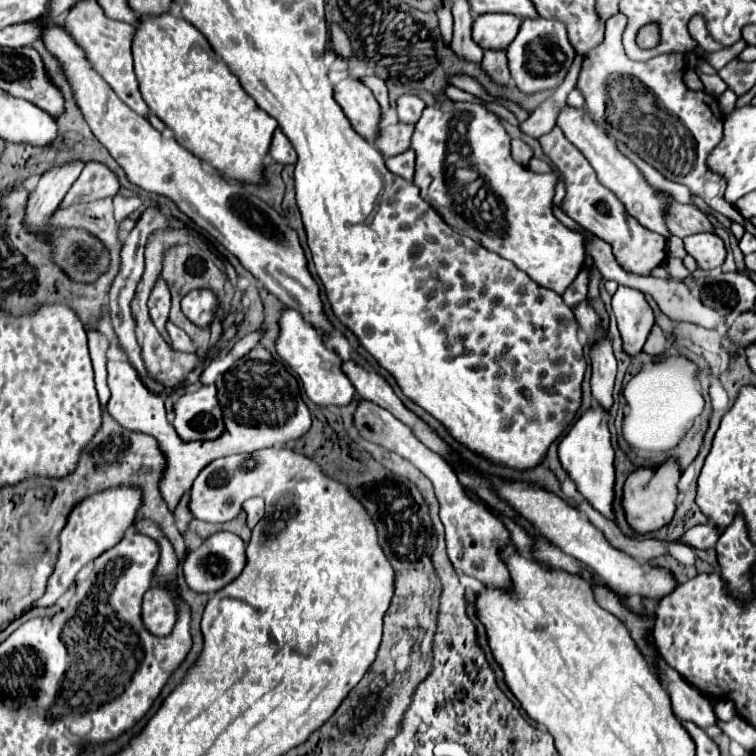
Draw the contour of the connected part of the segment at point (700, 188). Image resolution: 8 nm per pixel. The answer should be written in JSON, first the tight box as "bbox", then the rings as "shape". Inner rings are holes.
{"bbox":[576,14,744,224],"shape":[[[614,14],[606,20],[606,32],[604,32],[604,40],[600,42],[600,46],[596,48],[596,52],[592,50],[590,56],[584,56],[582,62],[582,70],[578,74],[578,82],[576,82],[576,90],[582,92],[586,106],[590,110],[592,120],[596,120],[596,124],[600,124],[600,128],[604,128],[604,132],[608,132],[608,136],[616,138],[618,142],[626,144],[628,150],[632,150],[636,156],[640,156],[644,162],[648,162],[650,166],[654,166],[658,172],[662,172],[668,180],[684,184],[690,188],[690,192],[694,196],[704,198],[704,202],[728,216],[730,220],[736,220],[740,224],[744,224],[744,218],[740,216],[740,212],[728,204],[724,200],[724,188],[726,182],[720,174],[712,172],[708,168],[708,156],[712,154],[712,150],[716,148],[716,144],[720,144],[722,140],[722,130],[724,130],[724,120],[718,108],[718,100],[712,98],[706,92],[690,92],[682,80],[684,72],[686,72],[686,64],[684,54],[672,52],[650,58],[646,62],[632,62],[622,48],[622,32],[624,32],[624,14]],[[660,106],[672,116],[662,116],[660,118]]]}

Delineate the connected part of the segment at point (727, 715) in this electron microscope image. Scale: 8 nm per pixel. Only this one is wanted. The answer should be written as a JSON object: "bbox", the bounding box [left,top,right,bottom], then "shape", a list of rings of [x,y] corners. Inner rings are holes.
{"bbox":[716,700,736,722],"shape":[[[720,700],[716,704],[716,716],[718,718],[724,718],[724,722],[732,720],[736,716],[736,710],[734,710],[734,704],[730,700]]]}

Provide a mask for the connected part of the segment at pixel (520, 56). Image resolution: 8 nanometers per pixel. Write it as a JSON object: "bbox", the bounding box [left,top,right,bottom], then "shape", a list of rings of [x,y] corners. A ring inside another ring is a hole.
{"bbox":[506,18,576,94],"shape":[[[536,18],[536,20],[524,20],[520,26],[518,36],[506,50],[508,56],[508,68],[510,74],[524,94],[536,94],[542,90],[554,90],[560,86],[560,82],[566,78],[572,60],[576,56],[576,50],[566,38],[566,28],[562,22]]]}

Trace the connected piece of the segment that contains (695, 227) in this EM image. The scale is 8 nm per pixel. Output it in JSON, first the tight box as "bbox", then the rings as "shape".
{"bbox":[668,200,714,238],"shape":[[[676,200],[668,212],[668,228],[670,234],[678,238],[686,238],[698,232],[714,232],[714,224],[708,220],[704,212],[700,212],[696,206],[678,204]]]}

